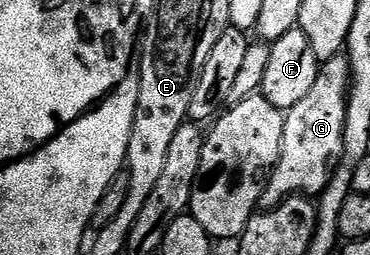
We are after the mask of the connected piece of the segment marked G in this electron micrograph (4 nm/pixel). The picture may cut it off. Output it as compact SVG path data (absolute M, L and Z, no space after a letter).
M339 55L321 62L316 83L308 90L308 95L296 103L296 107L285 110L284 139L280 143L280 159L266 180L266 190L260 202L263 210L275 209L281 201L295 195L318 195L330 181L332 166L342 155L344 147L344 119L346 118L346 94L350 92L350 62L345 56Z

